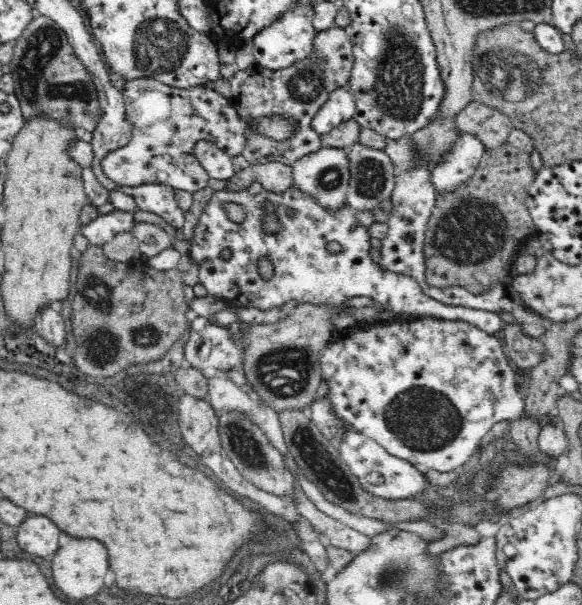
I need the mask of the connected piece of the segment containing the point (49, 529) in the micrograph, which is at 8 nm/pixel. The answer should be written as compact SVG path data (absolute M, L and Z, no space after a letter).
M45 516L27 518L17 532L19 548L33 556L49 556L59 548L61 530Z

